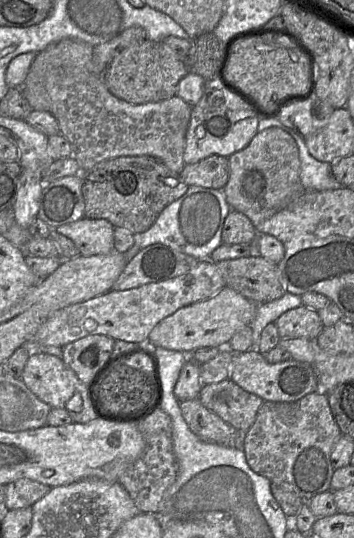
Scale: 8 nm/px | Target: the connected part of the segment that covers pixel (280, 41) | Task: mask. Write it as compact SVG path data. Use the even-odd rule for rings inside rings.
M266 34L236 41L229 54L225 78L246 93L262 110L272 113L277 104L292 94L309 89L307 57L283 35Z

